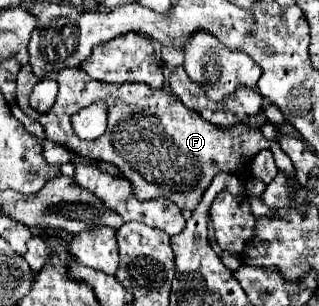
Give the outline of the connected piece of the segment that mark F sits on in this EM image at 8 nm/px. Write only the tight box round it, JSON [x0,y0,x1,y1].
[17,65,269,211]

